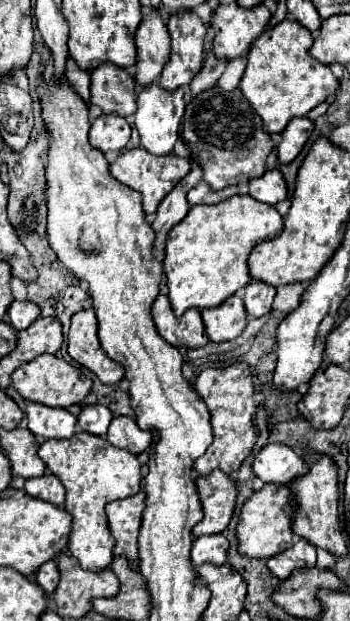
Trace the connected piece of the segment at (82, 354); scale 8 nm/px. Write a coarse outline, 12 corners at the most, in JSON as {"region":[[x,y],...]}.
{"region":[[93,309],[73,315],[67,353],[105,385],[125,377],[97,339]]}

